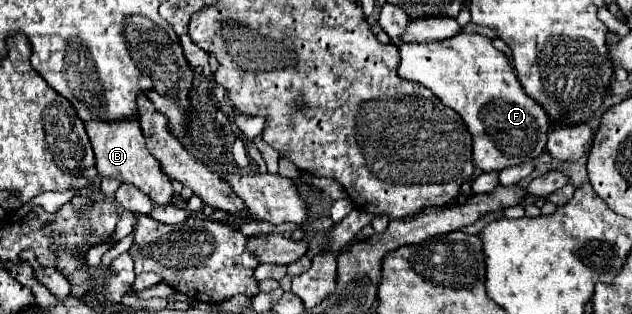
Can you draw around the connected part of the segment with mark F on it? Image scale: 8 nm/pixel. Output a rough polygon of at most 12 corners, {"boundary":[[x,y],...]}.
{"boundary":[[490,38],[402,44],[482,172],[530,162],[548,116]]}

